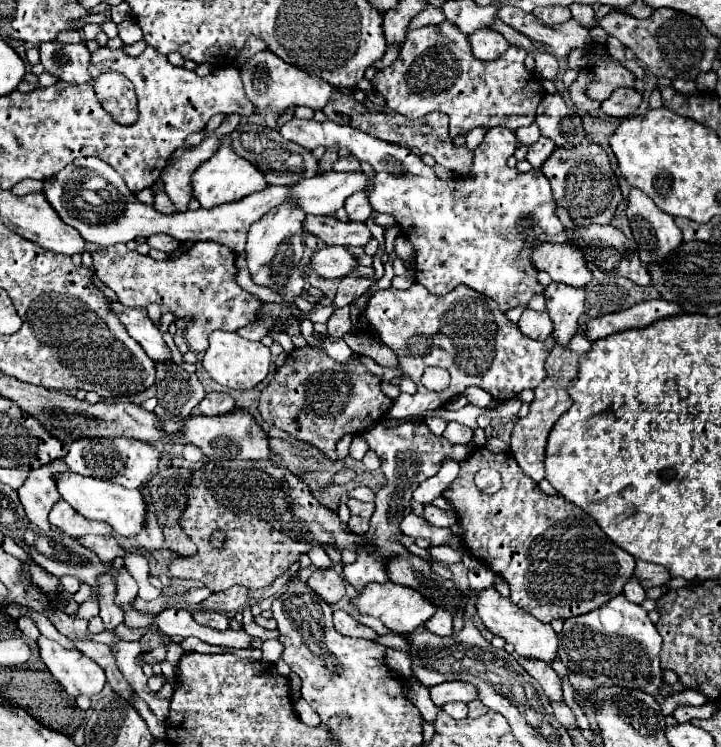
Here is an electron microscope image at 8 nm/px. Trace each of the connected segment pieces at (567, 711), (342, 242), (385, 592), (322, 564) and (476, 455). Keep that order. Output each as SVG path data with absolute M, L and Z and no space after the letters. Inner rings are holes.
M567 702L551 704L551 706L553 706L554 716L558 722L561 722L561 726L567 728L567 730L577 728L577 724L575 724L575 716L573 716L573 710L567 706Z
M307 216L303 226L327 246L365 246L371 238L365 222L341 222L335 216Z
M371 582L369 586L365 586L361 592L357 592L355 598L351 598L351 606L361 612L361 614L367 614L367 616L375 616L379 618L389 630L393 632L413 632L417 630L419 626L423 626L435 612L435 606L431 602L427 602L417 590L411 590L411 588L405 588L401 584L395 584L395 582L383 582L383 584L377 584L377 582Z
M313 546L313 548L309 550L309 554L307 554L307 556L311 558L313 566L317 566L317 568L329 568L329 566L333 564L321 546Z
M485 446L473 450L461 462L459 476L451 482L451 486L445 490L443 496L451 500L451 504L457 510L459 524L465 530L463 536L465 548L473 556L481 558L495 574L501 574L509 582L511 588L509 598L519 608L523 608L525 612L533 614L543 622L551 622L553 618L571 618L585 614L587 610L593 610L609 602L617 594L621 594L625 582L631 578L631 570L635 568L635 558L625 550L621 550L619 546L615 546L587 512L583 512L577 506L571 506L561 496L547 496L545 492L541 492L539 486L531 478L527 478L527 474L523 474L515 458L511 458L511 454L507 452L493 454ZM481 468L495 468L501 474L503 486L497 494L489 496L475 486L473 476Z

